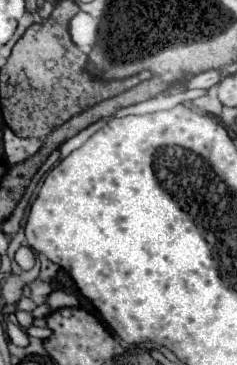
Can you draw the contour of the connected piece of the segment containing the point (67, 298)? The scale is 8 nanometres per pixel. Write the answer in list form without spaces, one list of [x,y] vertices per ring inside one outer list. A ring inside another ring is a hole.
[[[52,291],[50,297],[48,297],[48,305],[54,311],[62,309],[62,307],[78,307],[78,299],[70,293],[64,293],[64,291]]]

